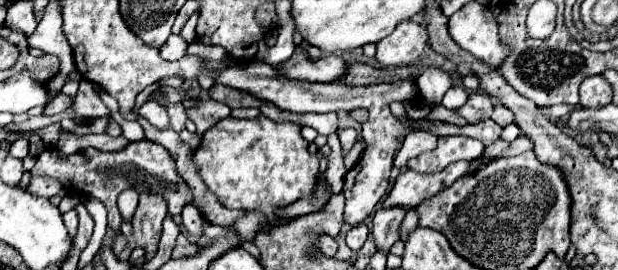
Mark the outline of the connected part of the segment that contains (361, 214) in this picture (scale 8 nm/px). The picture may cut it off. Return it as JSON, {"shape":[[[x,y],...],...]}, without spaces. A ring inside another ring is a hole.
{"shape":[[[249,63],[249,65],[231,65],[227,67],[219,79],[219,83],[241,89],[251,93],[257,99],[269,101],[275,107],[291,113],[329,113],[329,111],[343,111],[343,109],[367,109],[369,117],[362,124],[361,137],[365,142],[365,151],[355,163],[355,167],[345,175],[343,195],[345,195],[345,223],[357,225],[369,213],[375,209],[375,205],[381,201],[381,197],[387,191],[389,185],[389,173],[393,167],[393,155],[401,145],[401,139],[411,133],[411,129],[403,127],[397,117],[391,115],[389,103],[403,101],[403,99],[415,99],[419,95],[419,89],[413,81],[395,81],[395,83],[381,83],[371,87],[351,87],[343,83],[309,83],[309,81],[297,81],[287,79],[285,75],[279,75],[271,65],[267,63]]]}

